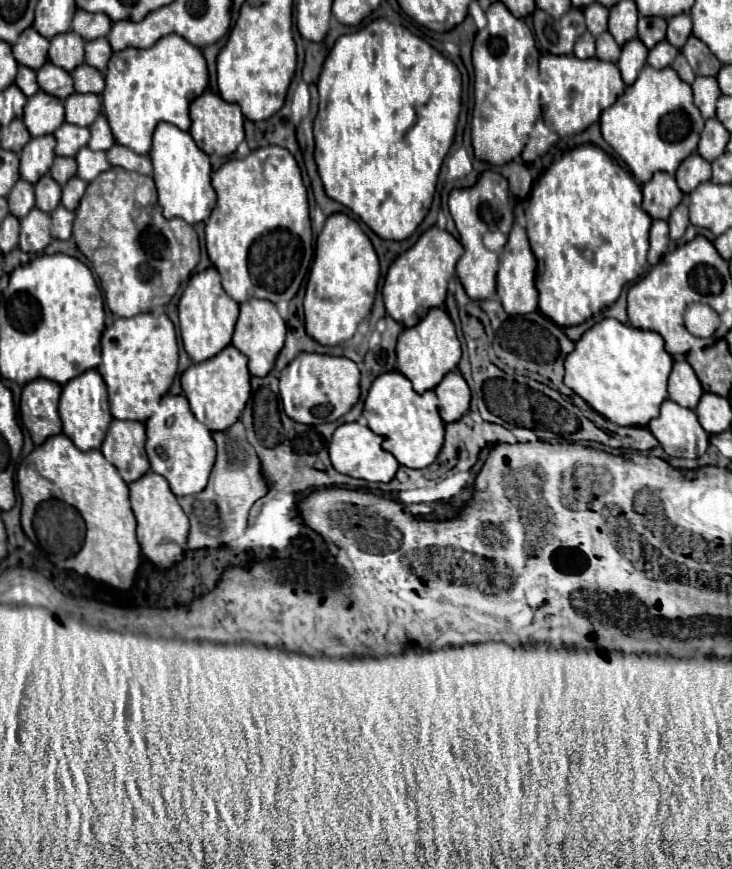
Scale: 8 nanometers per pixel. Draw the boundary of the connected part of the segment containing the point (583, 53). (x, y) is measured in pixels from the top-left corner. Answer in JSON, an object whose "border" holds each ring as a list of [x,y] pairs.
{"border":[[[583,33],[579,37],[579,41],[575,43],[575,51],[573,51],[575,57],[579,59],[589,59],[589,57],[595,57],[595,39],[591,33]]]}

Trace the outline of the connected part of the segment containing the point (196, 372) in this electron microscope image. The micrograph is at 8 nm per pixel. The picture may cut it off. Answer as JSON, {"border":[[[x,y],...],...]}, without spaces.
{"border":[[[229,345],[221,353],[217,353],[213,359],[191,365],[181,375],[181,387],[197,421],[207,425],[209,431],[225,431],[241,417],[251,397],[249,379],[251,375],[247,371],[247,357],[241,355],[233,345]]]}

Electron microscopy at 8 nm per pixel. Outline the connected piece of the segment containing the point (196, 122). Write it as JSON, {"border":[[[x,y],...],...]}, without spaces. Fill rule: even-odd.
{"border":[[[203,93],[201,97],[197,97],[189,107],[189,115],[191,115],[189,133],[191,133],[193,141],[199,145],[199,149],[203,149],[203,153],[207,153],[207,155],[215,153],[219,157],[227,157],[227,155],[235,153],[237,145],[245,139],[245,133],[243,133],[245,119],[243,119],[239,105],[227,103],[215,93]]]}

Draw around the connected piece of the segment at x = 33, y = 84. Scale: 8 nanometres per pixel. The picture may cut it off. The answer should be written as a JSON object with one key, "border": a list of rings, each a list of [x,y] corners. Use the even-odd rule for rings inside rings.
{"border":[[[23,65],[19,67],[15,85],[19,85],[19,89],[23,89],[23,93],[27,93],[27,97],[31,97],[33,93],[39,91],[39,85],[37,85],[37,79],[35,79],[35,71],[33,69],[27,69]]]}

